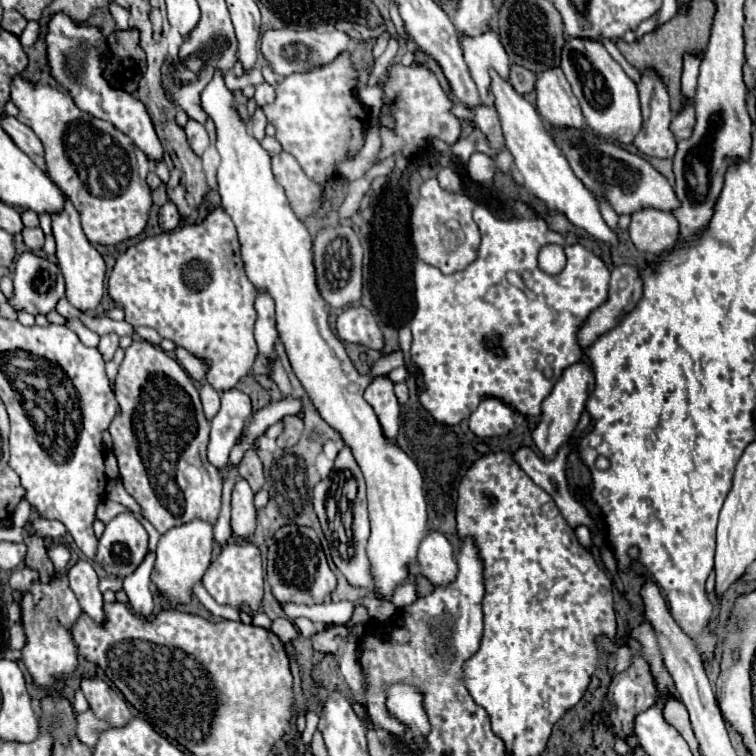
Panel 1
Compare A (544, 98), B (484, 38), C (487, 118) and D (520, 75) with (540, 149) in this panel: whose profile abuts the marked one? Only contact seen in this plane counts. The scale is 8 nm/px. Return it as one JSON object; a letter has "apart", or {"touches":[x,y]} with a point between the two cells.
{"A":{"touches":[540,114]},"B":{"touches":[490,82]},"C":{"touches":[500,125]},"D":{"touches":[515,89]}}

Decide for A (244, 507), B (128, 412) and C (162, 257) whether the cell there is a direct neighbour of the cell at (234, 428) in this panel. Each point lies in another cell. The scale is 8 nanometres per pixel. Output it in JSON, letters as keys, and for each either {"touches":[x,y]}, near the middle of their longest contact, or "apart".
{"A":"apart","B":{"touches":[207,446]},"C":{"touches":[228,389]}}

